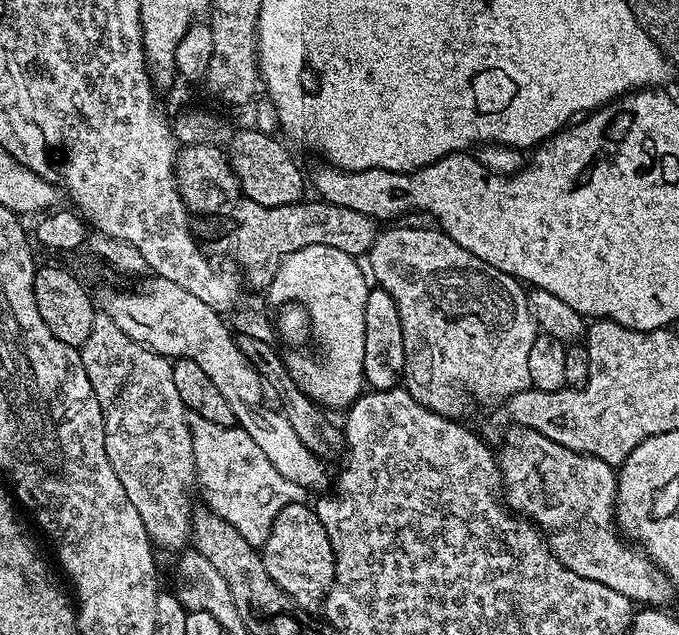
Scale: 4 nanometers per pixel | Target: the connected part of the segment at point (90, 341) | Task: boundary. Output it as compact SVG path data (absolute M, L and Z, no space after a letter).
M106 314L96 315L94 326L90 326L90 338L86 338L79 349L82 366L86 366L86 378L90 378L90 386L102 410L106 458L110 458L110 466L114 466L118 482L122 482L130 503L142 517L142 526L146 526L153 545L169 544L175 550L187 549L192 535L194 511L192 487L197 487L198 477L192 429L188 426L189 413L182 398L178 398L178 390L174 386L173 361L134 342Z

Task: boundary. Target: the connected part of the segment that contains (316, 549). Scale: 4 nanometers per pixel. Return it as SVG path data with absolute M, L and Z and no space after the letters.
M301 502L282 506L272 523L270 538L262 546L266 574L298 607L305 610L319 609L324 603L333 580L336 579L336 559L330 538L318 518L315 507L308 508Z

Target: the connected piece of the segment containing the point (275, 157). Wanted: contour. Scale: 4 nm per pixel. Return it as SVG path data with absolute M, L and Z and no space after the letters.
M249 126L241 130L233 131L232 139L227 145L226 151L228 154L228 161L232 163L234 174L240 183L241 193L247 199L258 202L262 206L286 206L287 204L298 204L305 199L304 184L306 188L306 176L300 173L300 168L296 165L296 160L292 157L293 149L289 147L283 139L275 140L275 135L267 132L261 132L255 126Z

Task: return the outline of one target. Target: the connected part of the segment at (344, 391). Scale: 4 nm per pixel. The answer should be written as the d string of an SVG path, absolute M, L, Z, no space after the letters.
M306 246L302 250L294 250L281 262L266 289L269 305L298 303L308 311L310 336L313 341L316 339L320 356L288 354L284 356L284 365L301 390L308 393L317 404L329 409L347 409L366 388L366 298L370 280L362 264L360 269L360 264L357 257L334 246Z

